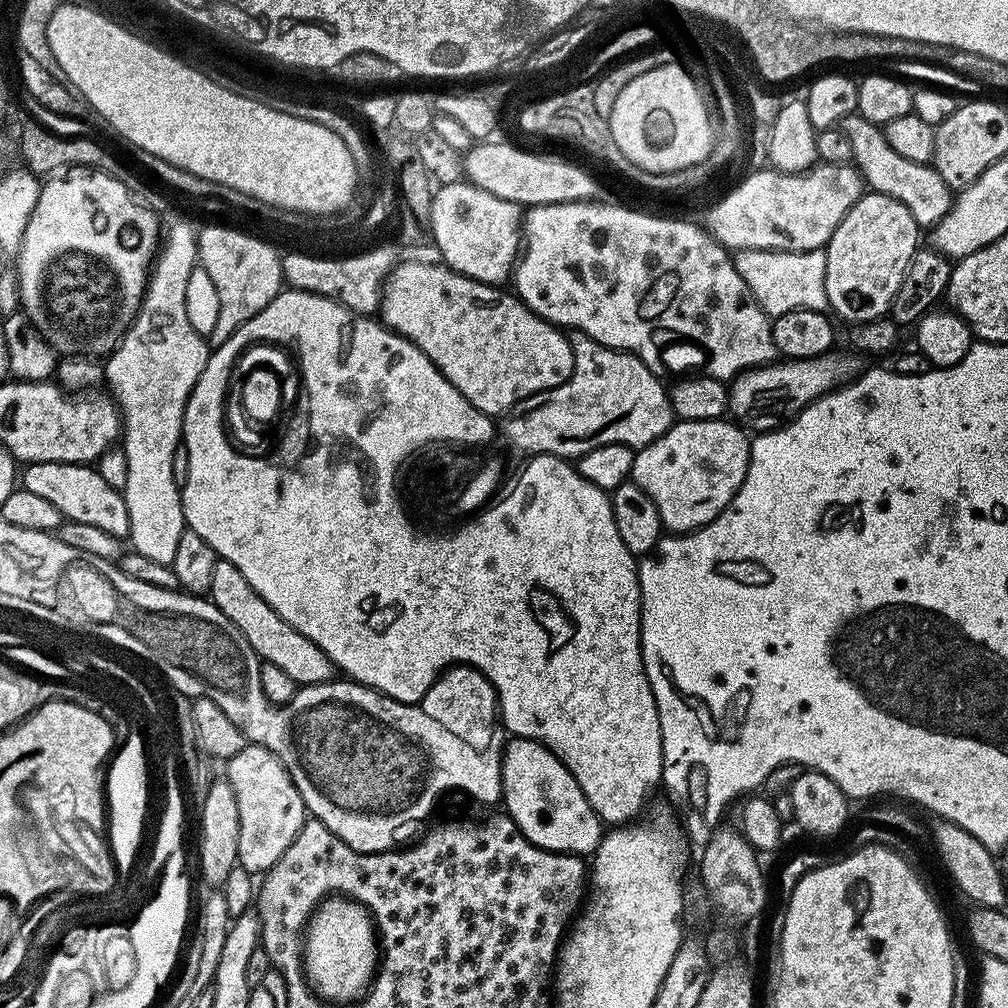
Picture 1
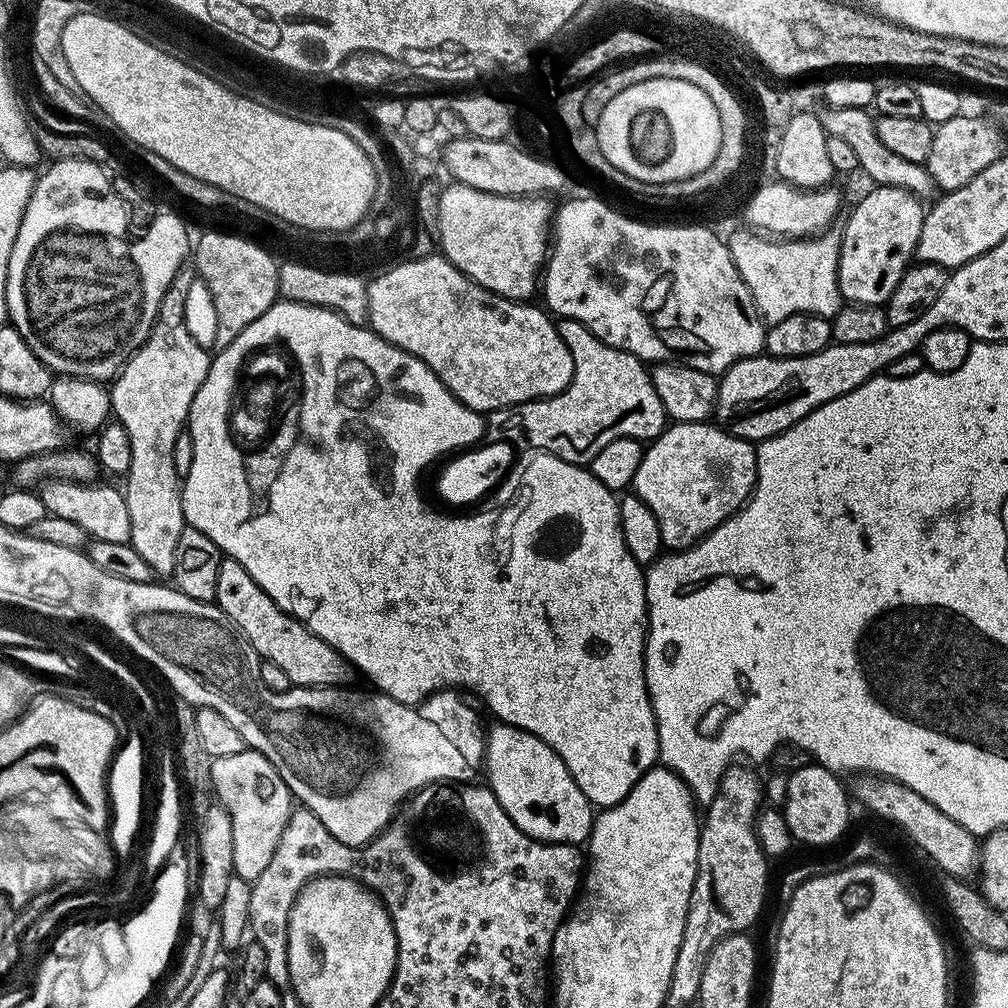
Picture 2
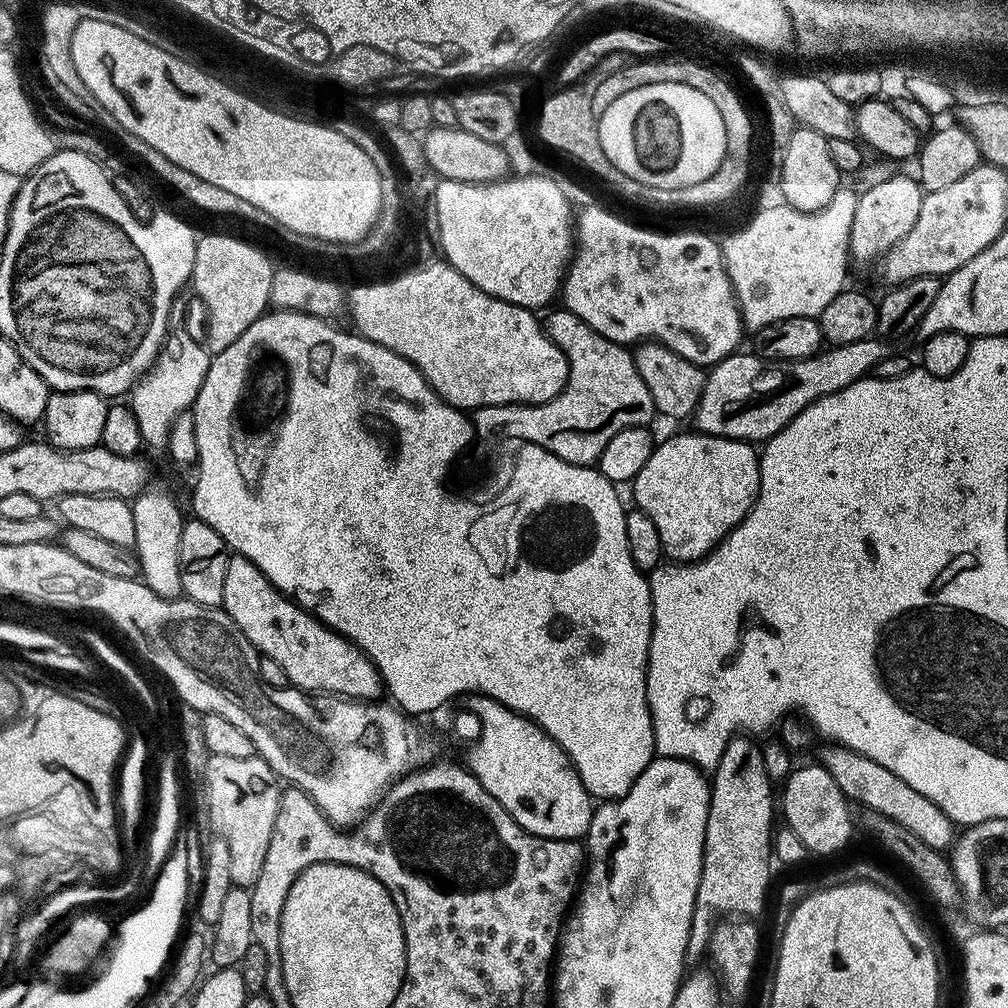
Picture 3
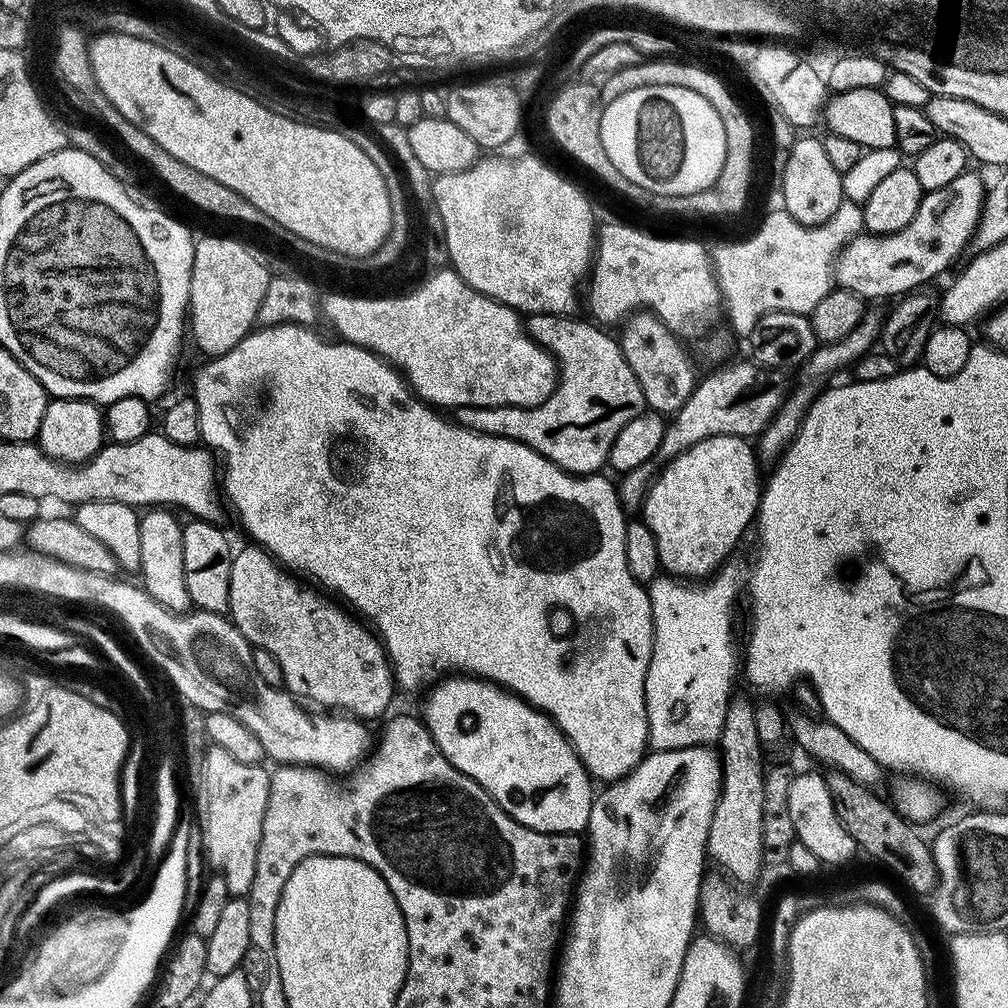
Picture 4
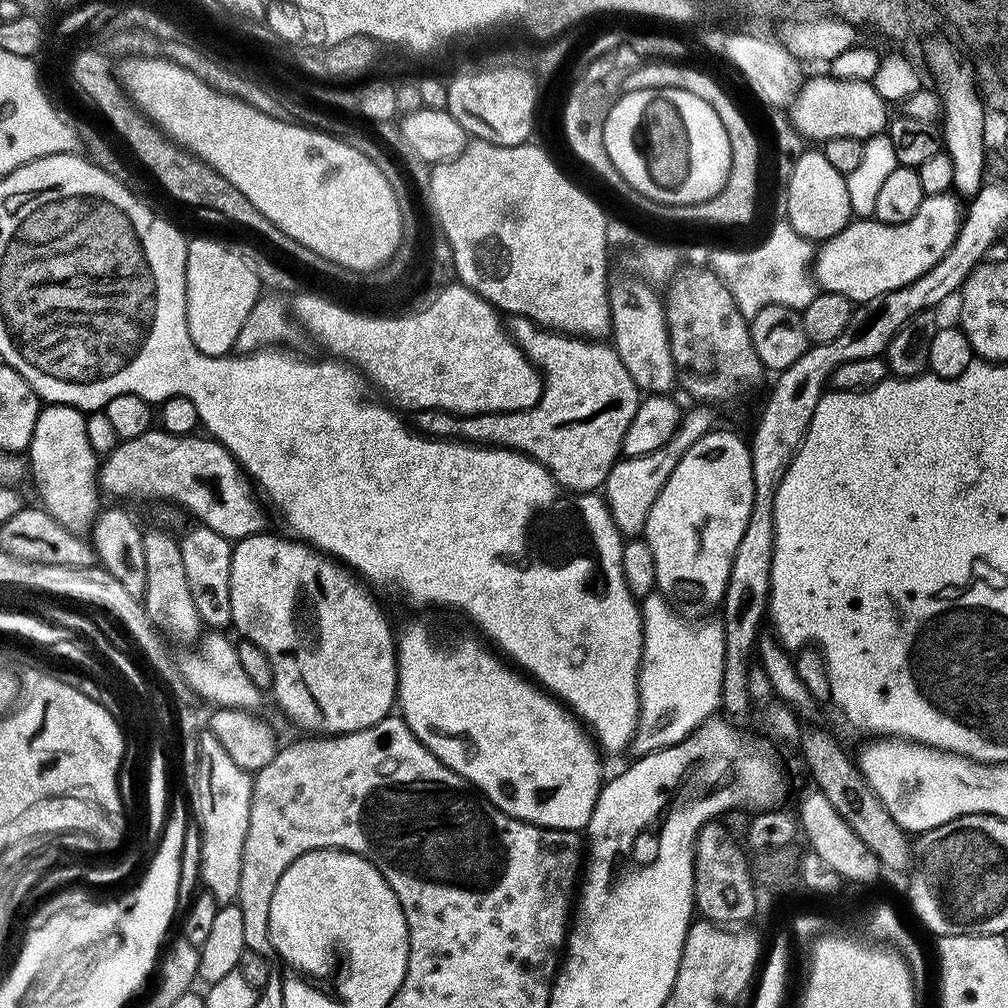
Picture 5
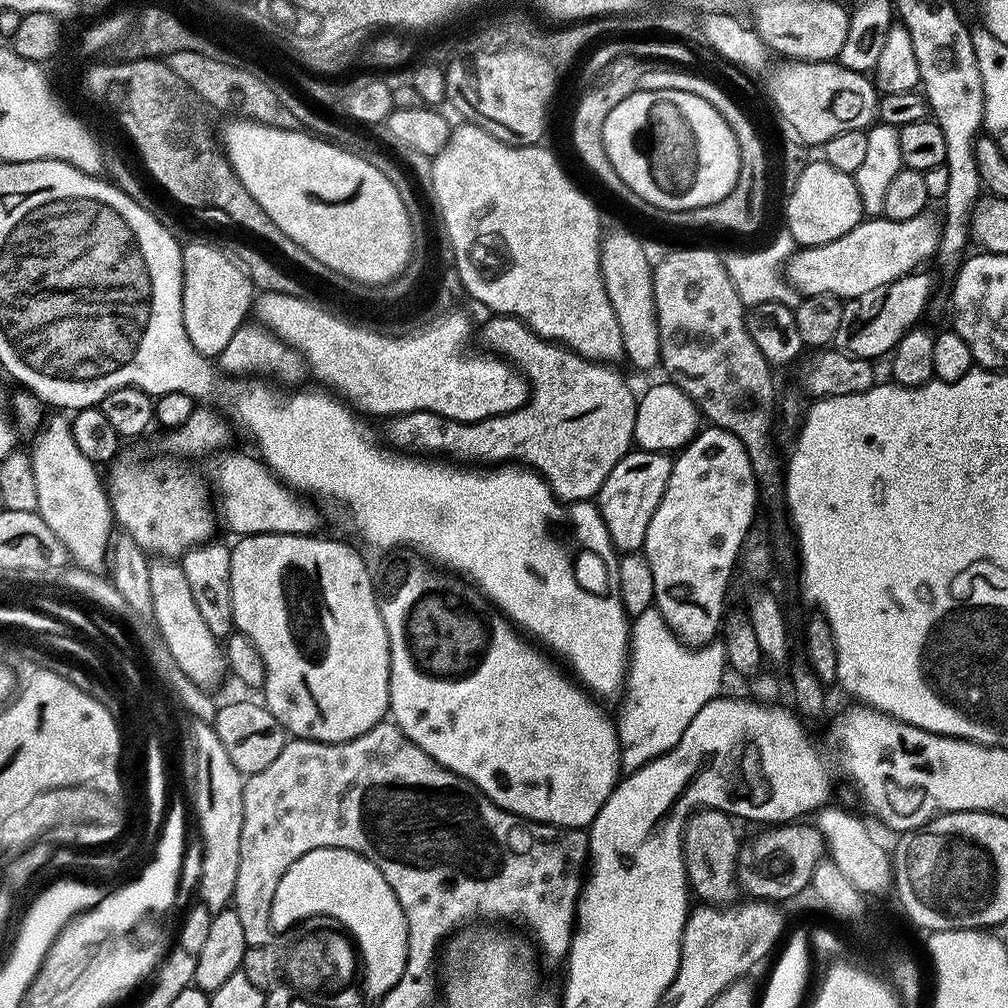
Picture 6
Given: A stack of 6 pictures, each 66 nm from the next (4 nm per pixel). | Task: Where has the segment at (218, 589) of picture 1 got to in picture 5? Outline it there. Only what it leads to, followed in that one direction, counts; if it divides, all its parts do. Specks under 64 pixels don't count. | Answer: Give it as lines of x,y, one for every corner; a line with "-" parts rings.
247,536
244,540
235,541
232,549
232,565
230,566
230,606
232,607
232,622
235,631
240,631
245,641
258,645
269,659
273,670
271,695
276,695
280,708
296,724
309,728
312,734
343,734
366,730
393,711
396,699
396,642
394,628
388,625
382,609
376,605
376,600
368,596
369,589
345,565
335,561
331,556
317,552
315,548
295,539
283,540
280,536

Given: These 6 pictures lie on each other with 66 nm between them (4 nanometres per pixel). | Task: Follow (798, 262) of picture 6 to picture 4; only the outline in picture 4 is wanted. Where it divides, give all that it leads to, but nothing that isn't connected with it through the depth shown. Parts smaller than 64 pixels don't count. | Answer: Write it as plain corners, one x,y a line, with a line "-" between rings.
965,170
944,189
925,192
918,214
902,230
885,236
859,234
851,238
836,257
835,283
868,302
883,296
900,298
919,289
919,284
942,275
960,255
965,255
979,226
985,193
986,184
972,170

